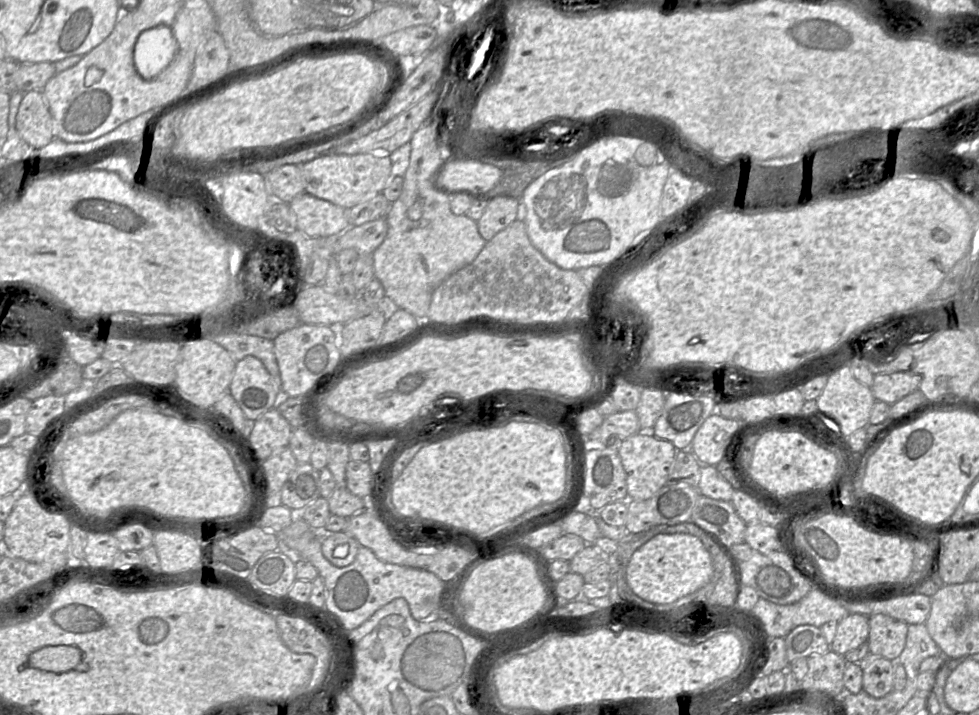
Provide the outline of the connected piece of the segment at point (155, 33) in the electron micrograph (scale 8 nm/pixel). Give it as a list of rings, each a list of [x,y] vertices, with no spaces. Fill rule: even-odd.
[[[158,25],[144,30],[133,49],[135,69],[143,79],[155,78],[171,63],[176,52],[177,43],[171,27]]]

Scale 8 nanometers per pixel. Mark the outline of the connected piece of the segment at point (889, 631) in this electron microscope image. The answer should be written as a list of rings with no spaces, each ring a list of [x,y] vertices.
[[[888,615],[869,616],[868,645],[871,656],[897,661],[904,650],[909,625]]]

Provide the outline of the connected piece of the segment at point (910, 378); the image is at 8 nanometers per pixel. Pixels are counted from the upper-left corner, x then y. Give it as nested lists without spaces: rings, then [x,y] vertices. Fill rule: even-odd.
[[[910,372],[874,375],[871,388],[876,401],[889,405],[896,403],[906,395],[918,390],[921,378]]]

